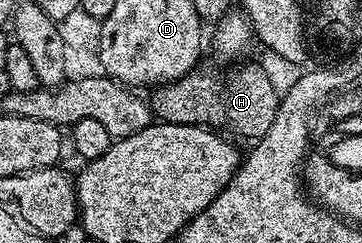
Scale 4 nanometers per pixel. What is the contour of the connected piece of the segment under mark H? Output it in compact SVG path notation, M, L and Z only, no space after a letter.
M248 64L245 68L237 70L233 76L224 77L222 73L215 72L212 68L197 67L195 70L187 72L182 78L171 80L168 84L159 85L156 92L150 96L152 114L157 121L166 124L198 124L201 126L220 126L225 124L228 128L233 128L240 136L245 136L248 142L255 142L270 130L270 125L274 123L274 116L278 114L281 93L276 92L276 84L259 68L256 64Z

